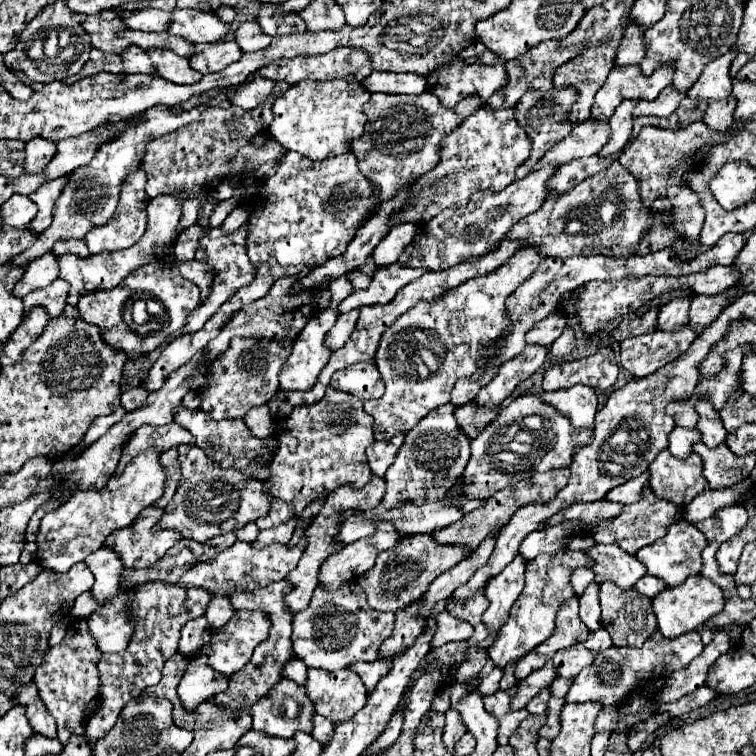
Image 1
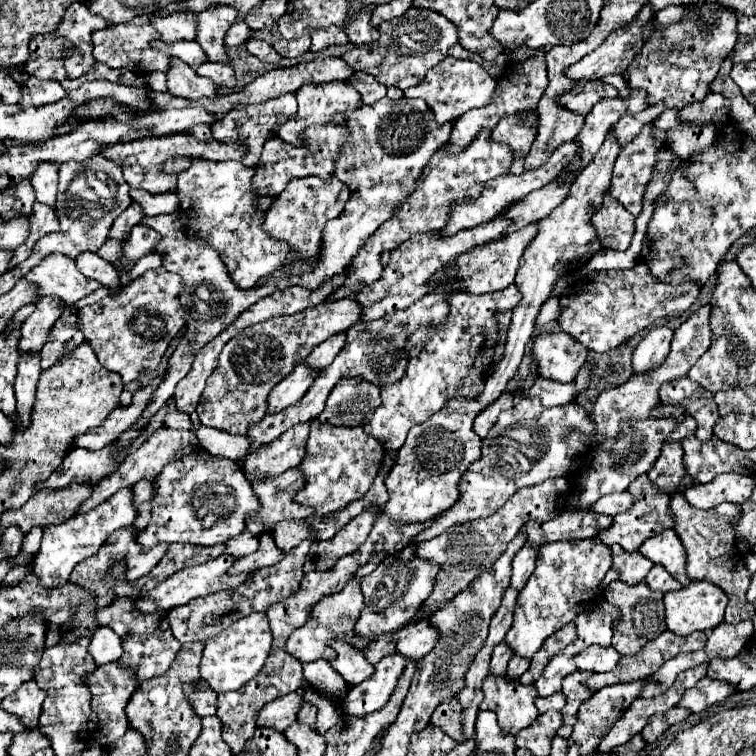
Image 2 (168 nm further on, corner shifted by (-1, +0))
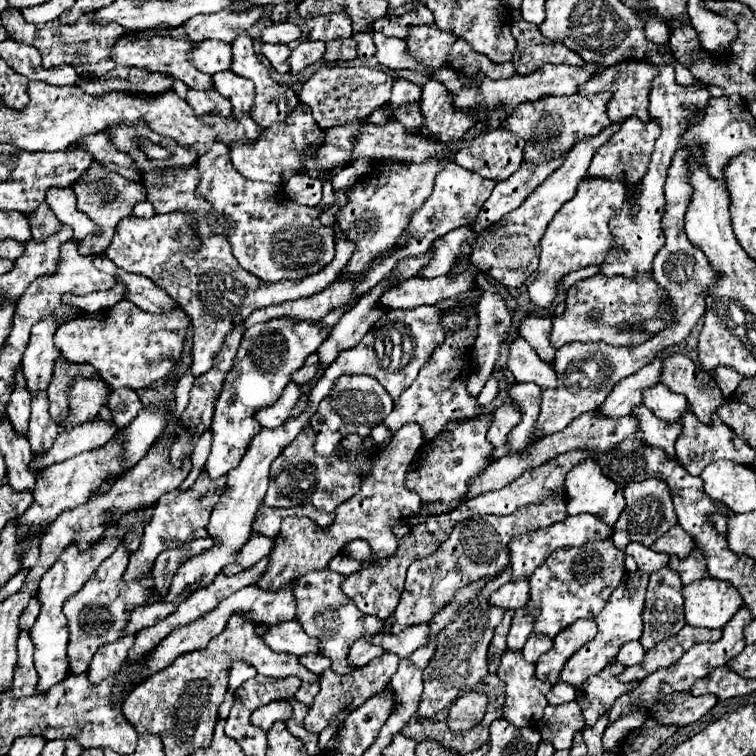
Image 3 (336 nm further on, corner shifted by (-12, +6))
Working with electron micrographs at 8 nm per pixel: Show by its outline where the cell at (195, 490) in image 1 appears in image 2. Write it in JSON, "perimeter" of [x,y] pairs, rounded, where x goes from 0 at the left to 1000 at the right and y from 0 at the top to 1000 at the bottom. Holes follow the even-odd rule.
{"perimeter":[[[261,594],[218,615],[202,639],[208,652],[202,657],[200,689],[194,700],[184,705],[184,716],[192,724],[202,724],[210,716],[287,721],[321,705],[324,687],[343,681],[345,663],[335,652],[321,623],[311,615],[313,612],[306,607],[279,602],[271,594]]]}

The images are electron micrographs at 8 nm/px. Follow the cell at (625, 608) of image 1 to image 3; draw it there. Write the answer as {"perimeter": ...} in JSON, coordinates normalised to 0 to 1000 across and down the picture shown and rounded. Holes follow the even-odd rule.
{"perimeter":[[[886,750],[860,761],[852,806],[852,837],[847,843],[852,858],[862,858],[870,848],[894,840],[907,827],[902,776],[899,761]]]}

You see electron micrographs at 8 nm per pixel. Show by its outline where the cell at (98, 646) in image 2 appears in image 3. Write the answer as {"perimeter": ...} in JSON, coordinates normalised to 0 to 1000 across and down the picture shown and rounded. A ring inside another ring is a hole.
{"perimeter":[[[164,843],[164,848],[151,848],[127,861],[122,877],[116,882],[116,898],[130,906],[148,890],[153,890],[169,872],[169,861],[177,853],[177,843]]]}

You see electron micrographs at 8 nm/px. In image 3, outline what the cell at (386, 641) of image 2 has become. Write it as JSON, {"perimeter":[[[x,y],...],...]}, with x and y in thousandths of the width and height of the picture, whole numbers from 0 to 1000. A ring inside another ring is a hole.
{"perimeter":[[[508,864],[505,869],[500,869],[497,874],[492,874],[492,880],[484,880],[481,885],[471,885],[468,890],[460,890],[460,893],[444,893],[437,885],[431,885],[429,890],[423,890],[423,914],[421,914],[418,925],[413,927],[413,933],[407,935],[407,943],[402,948],[402,964],[407,970],[418,970],[421,972],[431,962],[450,962],[455,956],[455,951],[468,938],[474,938],[489,922],[500,919],[505,911],[513,909],[516,896],[526,885],[526,874],[529,872],[521,864]]]}

